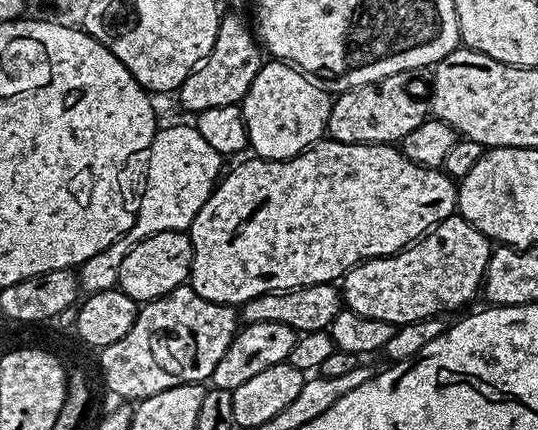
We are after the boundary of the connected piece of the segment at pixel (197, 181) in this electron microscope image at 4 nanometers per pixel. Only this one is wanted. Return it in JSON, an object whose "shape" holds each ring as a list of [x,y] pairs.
{"shape":[[[178,123],[175,127],[164,128],[163,131],[162,128],[155,130],[154,139],[148,148],[149,155],[150,160],[146,163],[146,188],[142,191],[142,200],[139,201],[138,207],[136,206],[132,229],[128,229],[128,233],[124,233],[115,243],[108,245],[108,249],[96,253],[96,257],[88,257],[88,261],[82,263],[80,268],[80,287],[83,292],[93,293],[111,290],[118,281],[120,261],[124,261],[124,257],[128,257],[130,250],[141,239],[146,239],[149,235],[164,233],[165,231],[189,232],[196,213],[200,213],[204,201],[208,201],[208,197],[214,192],[223,170],[223,156],[216,153],[216,149],[212,148],[212,145],[208,145],[208,141],[204,141],[204,137],[200,137],[197,126],[194,125],[185,127],[184,124]]]}

